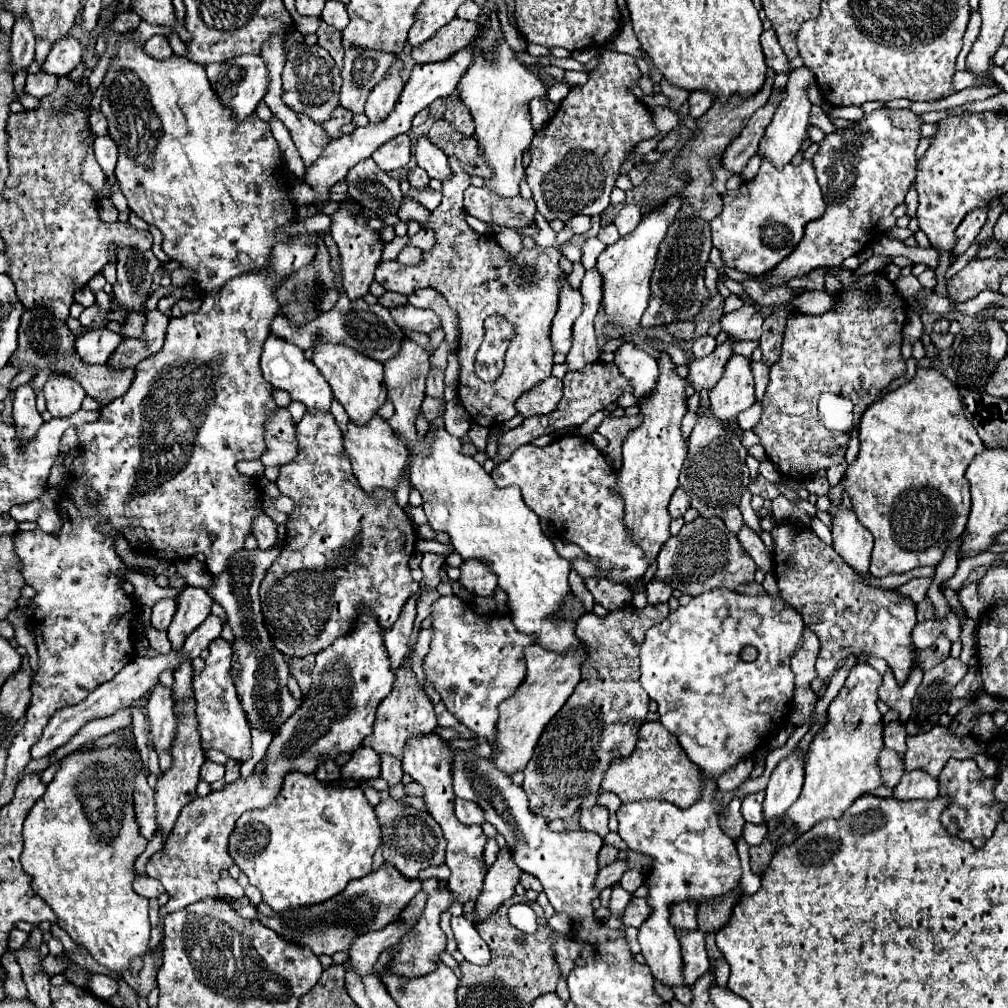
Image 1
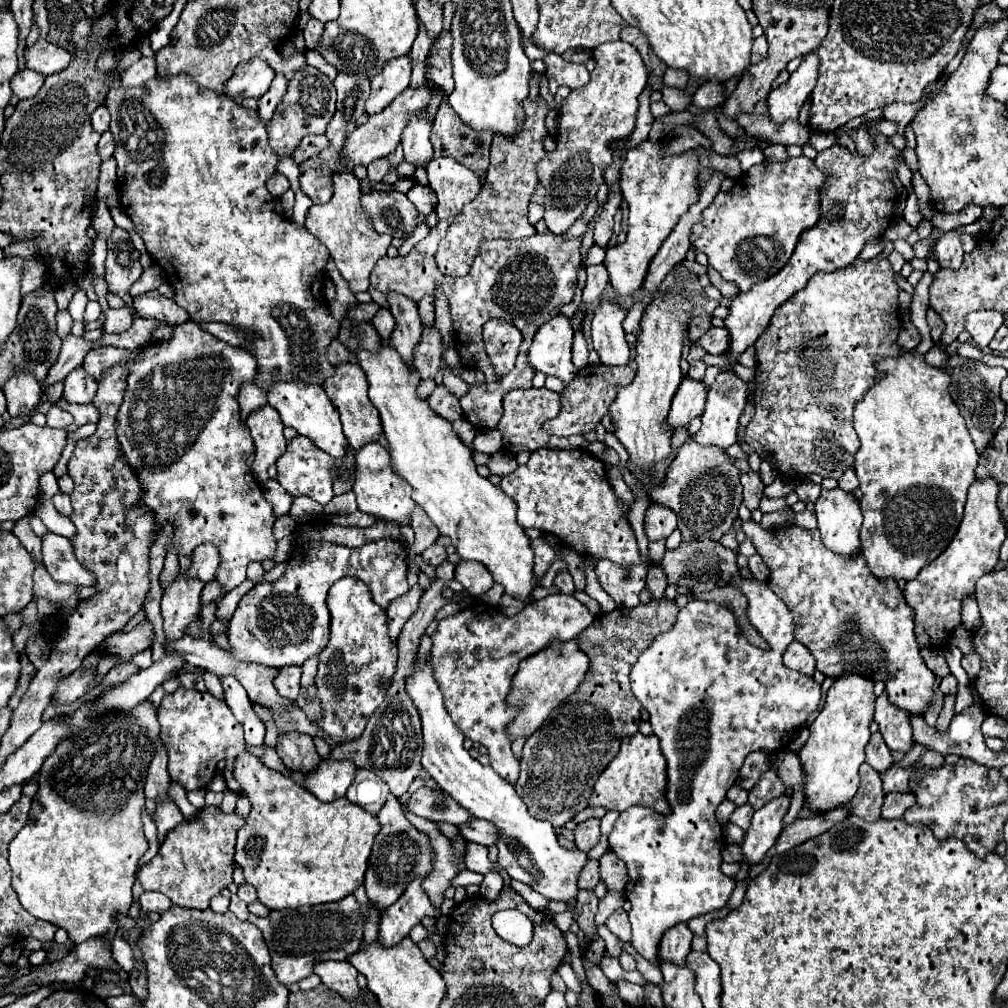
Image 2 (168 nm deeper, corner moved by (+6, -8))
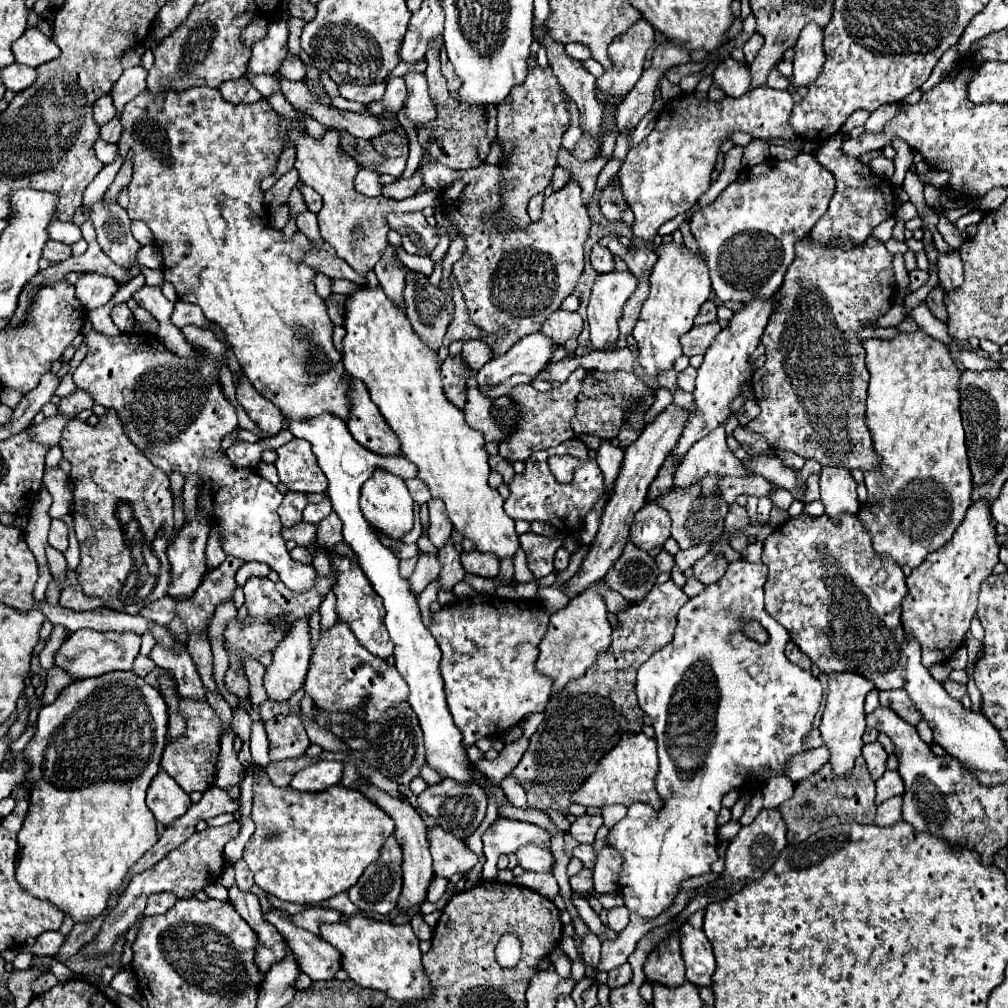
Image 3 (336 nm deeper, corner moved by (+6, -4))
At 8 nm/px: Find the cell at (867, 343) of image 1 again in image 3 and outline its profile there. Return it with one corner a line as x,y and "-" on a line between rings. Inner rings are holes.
810,234
798,240
796,258
784,276
784,284
774,294
776,308
760,338
766,346
766,364
752,376
754,394
762,412
746,428
762,434
772,448
796,452
804,460
814,458
822,466
860,468
864,472
880,468
880,456
872,446
872,434
866,426
866,390
870,376
864,364
864,348
856,334
866,328
870,320
890,310
896,288
892,258
884,242
874,236
850,250
824,246
812,240

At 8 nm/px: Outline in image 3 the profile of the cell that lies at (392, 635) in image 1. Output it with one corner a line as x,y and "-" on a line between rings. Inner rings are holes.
420,550
416,570
414,570
414,574
410,576
410,586
412,586
412,590
414,590
416,594
420,594
420,592
440,574
440,570
442,570
442,566
440,566
440,562
438,562
438,556

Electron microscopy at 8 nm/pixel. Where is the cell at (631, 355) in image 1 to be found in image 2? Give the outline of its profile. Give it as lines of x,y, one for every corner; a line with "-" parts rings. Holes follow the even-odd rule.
604,302
592,320
592,346
606,366
626,366
630,362
630,346
624,340
622,320
626,310

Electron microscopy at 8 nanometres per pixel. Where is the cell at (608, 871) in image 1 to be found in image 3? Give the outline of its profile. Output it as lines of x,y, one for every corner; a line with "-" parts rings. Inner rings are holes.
592,932
582,938
582,960
586,966
592,966
592,968
596,968
600,962
600,940

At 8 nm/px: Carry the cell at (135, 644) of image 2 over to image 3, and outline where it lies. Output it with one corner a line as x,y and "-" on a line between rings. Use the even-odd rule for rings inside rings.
78,630
74,632
56,652
54,664
68,672
74,680
102,676
114,670
132,670
132,662
140,652
140,636
134,632
96,632

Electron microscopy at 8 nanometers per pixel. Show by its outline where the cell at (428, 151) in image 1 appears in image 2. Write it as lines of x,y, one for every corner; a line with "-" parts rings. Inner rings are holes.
418,112
408,126
404,128
402,134
402,146
404,146
404,158
416,166
416,168
426,168
430,160
434,160
434,150
430,144
430,126
432,122
424,120
422,112

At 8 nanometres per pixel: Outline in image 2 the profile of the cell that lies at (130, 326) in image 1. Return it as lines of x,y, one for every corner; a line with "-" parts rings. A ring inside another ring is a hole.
108,304
102,306
102,312
106,314
106,322
104,322
104,332
112,334
112,332
126,332
132,326
132,312
128,310
128,306
124,308
110,308

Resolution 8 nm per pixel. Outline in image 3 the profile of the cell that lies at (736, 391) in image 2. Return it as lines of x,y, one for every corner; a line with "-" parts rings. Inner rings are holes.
724,424
716,428
716,432
710,432
708,436
698,440
692,450
688,450
688,456
676,468
672,486
680,490
688,488
700,482
706,474
746,476
746,468
726,446

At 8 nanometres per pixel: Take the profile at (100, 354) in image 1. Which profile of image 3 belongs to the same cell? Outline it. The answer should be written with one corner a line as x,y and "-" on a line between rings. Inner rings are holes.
76,390
76,394
72,394
72,396
68,396
68,398
62,398
62,402
60,402
60,406
58,406
58,414
68,416
68,418
76,418
78,412
82,412
82,410
86,410
86,408
92,408
92,406
94,406
92,398
90,398
86,392

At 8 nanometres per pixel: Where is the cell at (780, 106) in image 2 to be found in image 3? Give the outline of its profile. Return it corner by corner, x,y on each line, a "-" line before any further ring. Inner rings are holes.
808,22
800,32
794,52
794,84
806,86
820,74
820,68
824,66
822,28
814,22

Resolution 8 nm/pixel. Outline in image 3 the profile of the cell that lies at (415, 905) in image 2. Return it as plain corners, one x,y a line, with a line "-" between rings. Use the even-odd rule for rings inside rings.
360,782
358,790
364,792
364,796
368,796
372,802
376,802
396,822
394,836
396,836
396,840
398,840
398,844
402,848
402,874
404,874
404,888
402,888
402,894
400,894
400,900
398,900
398,908
402,912
410,912
414,906
418,906
420,902
426,900
426,890
428,890
428,884
430,884
430,880
434,876
424,820
416,812
416,808
410,806
410,802
406,802
402,798
396,798
396,796
390,796
388,792
380,790
378,786
372,786
368,782

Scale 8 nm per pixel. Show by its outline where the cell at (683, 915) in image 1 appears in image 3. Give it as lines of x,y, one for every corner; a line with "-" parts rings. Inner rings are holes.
674,932
672,938
656,946
656,950
648,956
644,964
644,976
648,982
662,984
668,988
674,988
686,982
684,962
682,962
678,948
680,948
678,932

